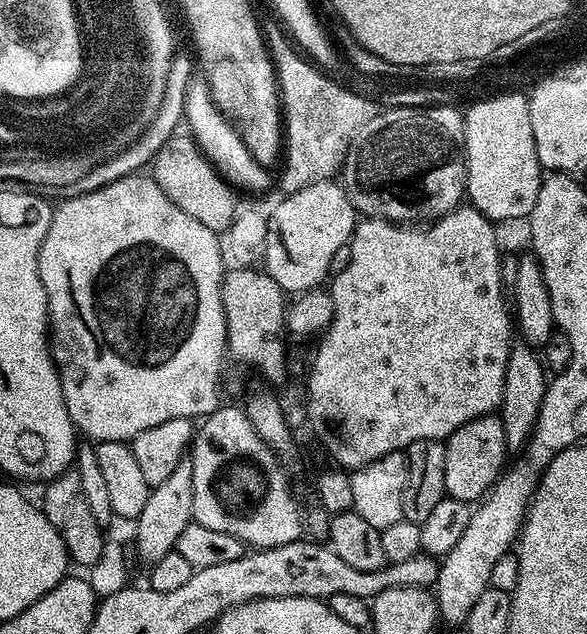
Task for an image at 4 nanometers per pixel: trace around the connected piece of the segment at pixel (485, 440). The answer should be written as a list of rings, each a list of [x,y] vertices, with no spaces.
[[[486,416],[463,424],[445,442],[446,495],[468,504],[484,499],[506,469],[505,454],[507,447],[500,417]]]

